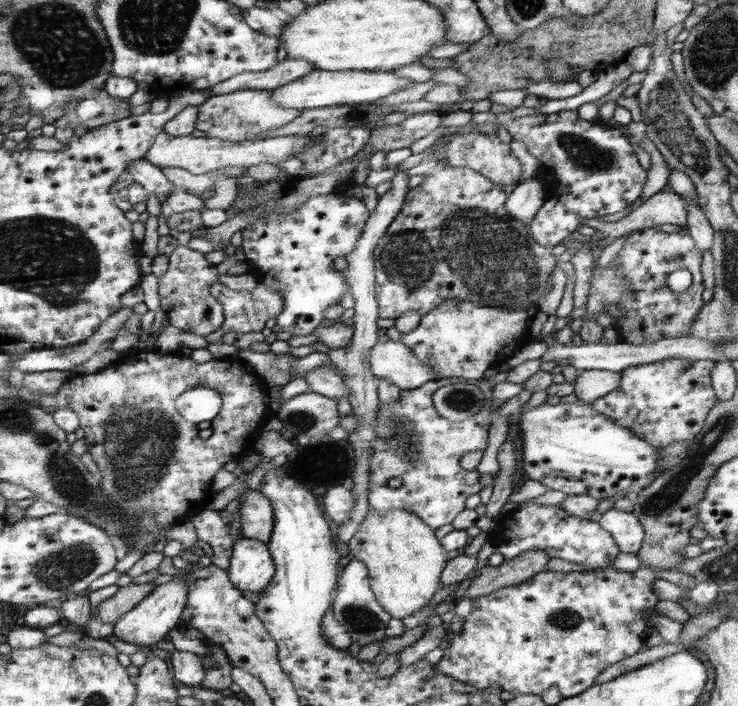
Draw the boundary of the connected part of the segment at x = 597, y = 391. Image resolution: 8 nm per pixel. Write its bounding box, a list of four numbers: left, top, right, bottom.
[573,370,620,403]

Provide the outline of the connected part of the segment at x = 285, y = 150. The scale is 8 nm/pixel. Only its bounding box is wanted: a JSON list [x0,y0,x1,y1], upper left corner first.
[144,131,312,176]

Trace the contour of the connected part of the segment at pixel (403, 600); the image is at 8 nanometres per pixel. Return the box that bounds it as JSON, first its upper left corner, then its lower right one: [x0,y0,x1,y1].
[347,510,446,620]

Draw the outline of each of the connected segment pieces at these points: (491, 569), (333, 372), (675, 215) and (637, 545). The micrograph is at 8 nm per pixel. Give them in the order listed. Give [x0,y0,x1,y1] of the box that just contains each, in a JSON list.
[[462,550,549,600],[304,366,349,402],[582,191,687,242],[598,507,645,555]]

